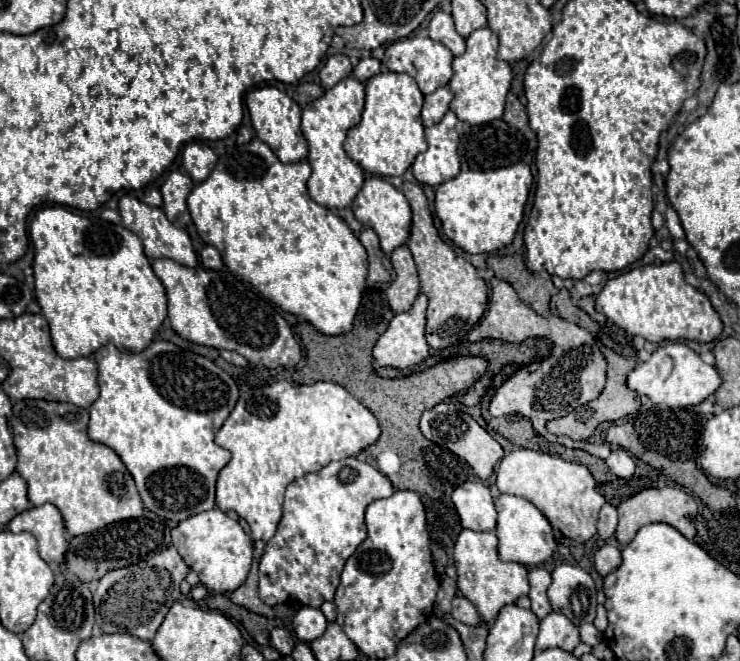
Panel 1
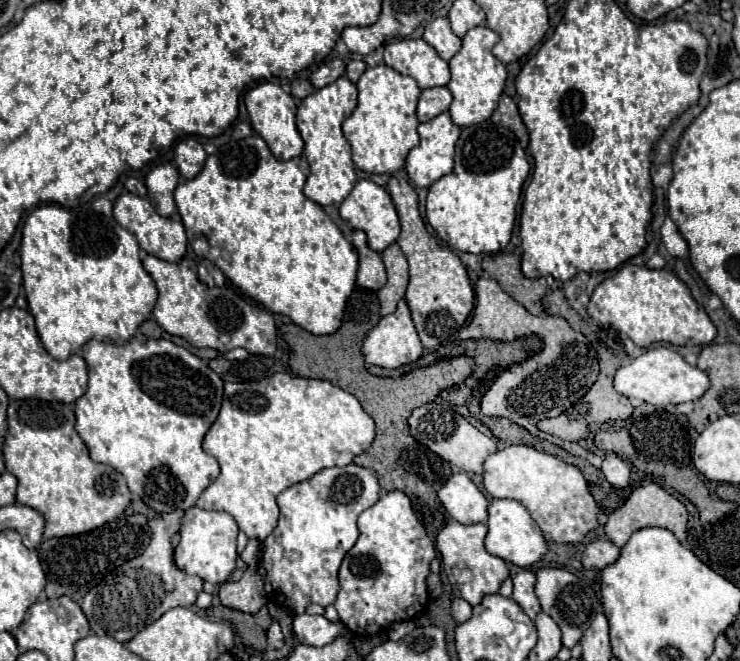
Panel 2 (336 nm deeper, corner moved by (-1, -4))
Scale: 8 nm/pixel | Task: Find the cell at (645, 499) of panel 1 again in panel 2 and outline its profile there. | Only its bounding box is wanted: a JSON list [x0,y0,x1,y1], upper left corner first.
[605,483,687,547]

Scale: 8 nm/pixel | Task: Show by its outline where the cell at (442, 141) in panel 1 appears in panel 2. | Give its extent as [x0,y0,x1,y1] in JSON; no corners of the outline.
[405,113,461,187]

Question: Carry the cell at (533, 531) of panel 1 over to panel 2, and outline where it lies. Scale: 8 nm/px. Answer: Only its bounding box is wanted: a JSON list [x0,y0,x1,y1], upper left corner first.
[485,499,547,567]

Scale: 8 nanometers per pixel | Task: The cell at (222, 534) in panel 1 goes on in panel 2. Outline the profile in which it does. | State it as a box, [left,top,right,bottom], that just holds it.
[175,507,237,585]

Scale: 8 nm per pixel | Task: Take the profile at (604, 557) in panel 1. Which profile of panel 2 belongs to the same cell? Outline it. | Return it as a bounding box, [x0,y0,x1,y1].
[581,539,621,569]

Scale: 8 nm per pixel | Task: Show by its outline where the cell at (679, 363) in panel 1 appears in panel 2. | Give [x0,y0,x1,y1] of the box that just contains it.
[615,347,711,405]

